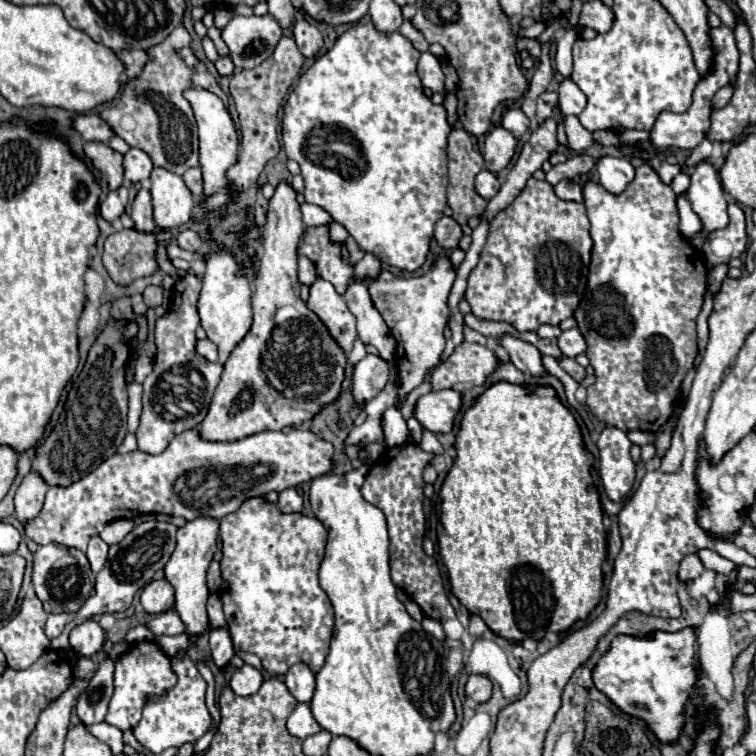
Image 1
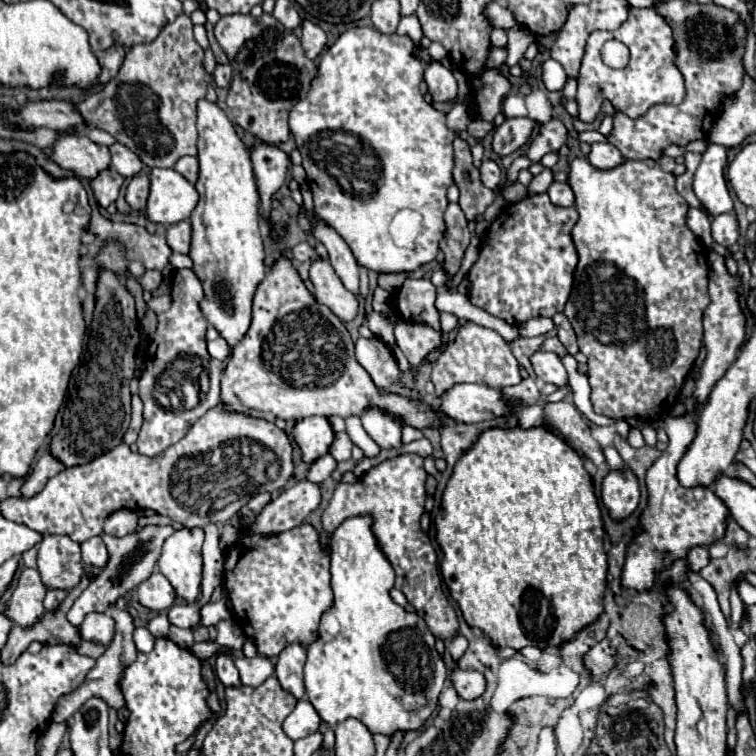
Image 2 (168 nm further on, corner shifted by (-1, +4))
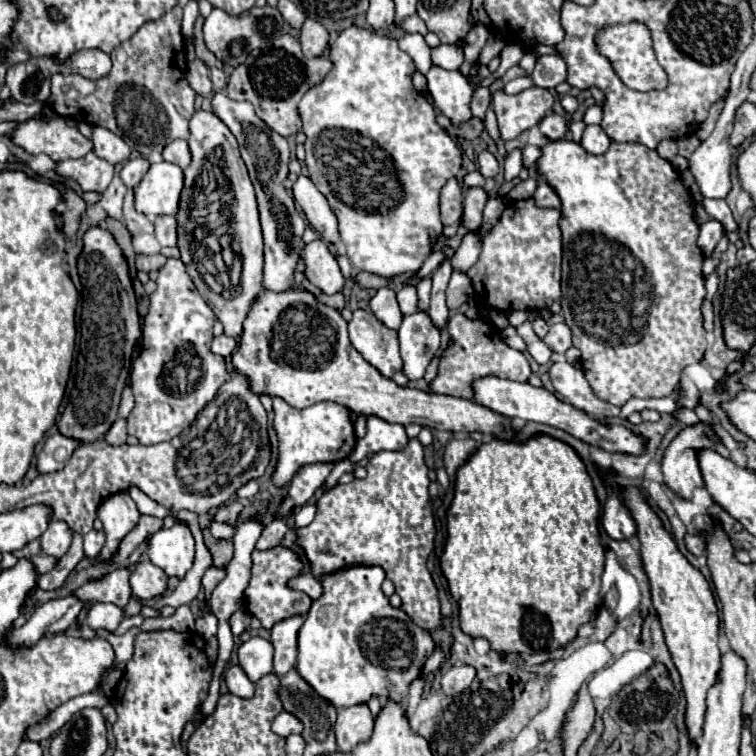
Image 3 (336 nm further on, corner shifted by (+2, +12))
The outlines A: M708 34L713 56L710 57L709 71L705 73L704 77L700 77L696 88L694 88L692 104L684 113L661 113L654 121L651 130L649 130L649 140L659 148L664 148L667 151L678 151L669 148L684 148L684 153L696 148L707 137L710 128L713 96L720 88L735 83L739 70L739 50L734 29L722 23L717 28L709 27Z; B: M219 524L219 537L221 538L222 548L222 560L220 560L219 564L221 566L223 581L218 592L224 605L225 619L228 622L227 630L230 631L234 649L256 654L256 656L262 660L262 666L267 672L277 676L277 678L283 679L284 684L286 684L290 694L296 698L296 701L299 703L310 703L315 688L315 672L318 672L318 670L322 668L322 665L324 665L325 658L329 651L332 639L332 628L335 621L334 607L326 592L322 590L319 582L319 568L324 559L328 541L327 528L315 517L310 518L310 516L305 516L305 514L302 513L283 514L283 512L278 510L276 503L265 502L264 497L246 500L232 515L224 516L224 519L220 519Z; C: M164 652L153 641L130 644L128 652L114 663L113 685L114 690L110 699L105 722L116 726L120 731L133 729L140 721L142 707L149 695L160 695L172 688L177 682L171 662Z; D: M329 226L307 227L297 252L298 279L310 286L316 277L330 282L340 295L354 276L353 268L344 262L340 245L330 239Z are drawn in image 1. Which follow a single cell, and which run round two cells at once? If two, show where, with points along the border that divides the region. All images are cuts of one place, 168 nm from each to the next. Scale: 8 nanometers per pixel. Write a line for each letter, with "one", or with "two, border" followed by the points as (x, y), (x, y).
A: one
B: two, border (314, 673), (301, 660), (294, 663), (282, 678)
C: one
D: two, border (299, 255), (305, 255), (314, 264), (317, 276)

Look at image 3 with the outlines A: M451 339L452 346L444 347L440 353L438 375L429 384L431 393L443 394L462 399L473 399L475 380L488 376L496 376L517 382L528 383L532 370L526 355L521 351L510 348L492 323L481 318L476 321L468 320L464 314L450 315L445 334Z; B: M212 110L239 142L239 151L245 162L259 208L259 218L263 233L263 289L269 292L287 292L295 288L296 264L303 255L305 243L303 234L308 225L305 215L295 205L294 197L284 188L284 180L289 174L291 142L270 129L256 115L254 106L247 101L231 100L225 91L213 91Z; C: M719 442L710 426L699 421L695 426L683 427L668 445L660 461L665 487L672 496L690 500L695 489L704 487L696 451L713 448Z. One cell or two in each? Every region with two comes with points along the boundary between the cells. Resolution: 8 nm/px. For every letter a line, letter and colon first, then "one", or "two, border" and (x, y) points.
A: one
B: one
C: one

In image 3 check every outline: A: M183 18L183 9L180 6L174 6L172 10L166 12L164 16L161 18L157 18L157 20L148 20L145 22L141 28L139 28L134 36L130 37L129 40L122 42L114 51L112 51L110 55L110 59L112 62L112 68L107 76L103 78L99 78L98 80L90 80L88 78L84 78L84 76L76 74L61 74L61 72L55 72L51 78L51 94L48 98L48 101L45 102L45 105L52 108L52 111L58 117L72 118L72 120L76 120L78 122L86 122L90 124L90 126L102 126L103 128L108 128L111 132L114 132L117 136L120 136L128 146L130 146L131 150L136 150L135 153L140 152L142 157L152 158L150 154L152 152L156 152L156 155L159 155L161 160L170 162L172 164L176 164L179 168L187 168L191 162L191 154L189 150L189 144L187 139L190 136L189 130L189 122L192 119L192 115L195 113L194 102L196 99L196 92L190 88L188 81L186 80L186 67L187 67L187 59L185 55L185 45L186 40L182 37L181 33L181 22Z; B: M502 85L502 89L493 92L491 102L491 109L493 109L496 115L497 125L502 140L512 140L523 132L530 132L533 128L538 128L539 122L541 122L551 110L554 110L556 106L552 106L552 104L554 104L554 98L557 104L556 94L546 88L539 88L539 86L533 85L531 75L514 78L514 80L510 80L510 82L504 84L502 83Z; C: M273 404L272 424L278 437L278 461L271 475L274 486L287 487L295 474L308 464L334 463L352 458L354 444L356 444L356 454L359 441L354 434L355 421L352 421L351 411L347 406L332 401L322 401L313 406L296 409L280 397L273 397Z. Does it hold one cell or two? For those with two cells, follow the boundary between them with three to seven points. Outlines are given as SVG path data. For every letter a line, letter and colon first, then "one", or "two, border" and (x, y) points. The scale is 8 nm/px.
A: two, border (186, 140), (183, 138), (172, 139), (161, 150), (159, 155)
B: two, border (533, 85), (513, 94), (506, 93), (500, 89)
C: one

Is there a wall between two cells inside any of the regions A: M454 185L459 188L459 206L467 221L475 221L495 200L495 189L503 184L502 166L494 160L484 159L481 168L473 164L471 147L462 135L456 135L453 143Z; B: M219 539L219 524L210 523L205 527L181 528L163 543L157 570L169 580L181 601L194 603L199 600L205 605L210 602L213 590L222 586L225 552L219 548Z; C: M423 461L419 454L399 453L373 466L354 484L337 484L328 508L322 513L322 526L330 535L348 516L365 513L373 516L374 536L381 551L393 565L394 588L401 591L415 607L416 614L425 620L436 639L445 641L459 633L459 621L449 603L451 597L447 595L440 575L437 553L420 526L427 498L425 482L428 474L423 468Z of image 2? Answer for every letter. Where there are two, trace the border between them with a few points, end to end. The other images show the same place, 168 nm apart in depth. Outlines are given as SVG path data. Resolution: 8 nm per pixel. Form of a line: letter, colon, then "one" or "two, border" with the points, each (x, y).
A: two, border (479, 168), (479, 179), (487, 187), (494, 190)
B: two, border (204, 527), (204, 539), (201, 547), (199, 599)
C: one

